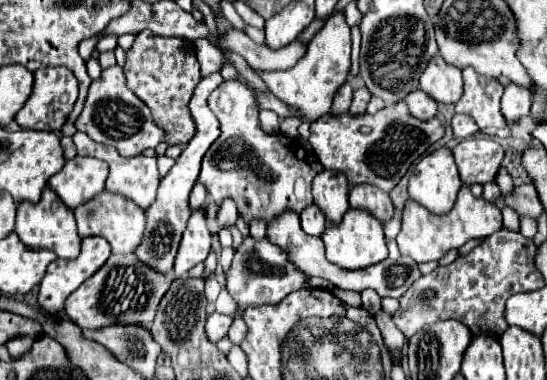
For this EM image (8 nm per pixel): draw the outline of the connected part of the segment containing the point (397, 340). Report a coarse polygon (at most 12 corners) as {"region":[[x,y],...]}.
{"region":[[380,311],[376,319],[388,353],[402,349],[406,337],[392,323],[390,315]]}

